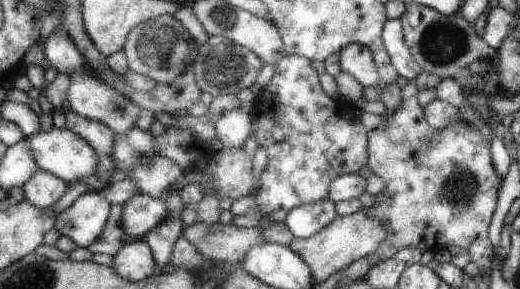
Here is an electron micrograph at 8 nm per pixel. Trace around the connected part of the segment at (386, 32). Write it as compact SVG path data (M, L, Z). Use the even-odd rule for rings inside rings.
M399 19L387 20L383 26L383 43L391 57L391 62L395 65L395 69L399 71L400 76L404 76L406 80L410 81L416 79L416 76L423 72L411 53L411 47L408 46Z

